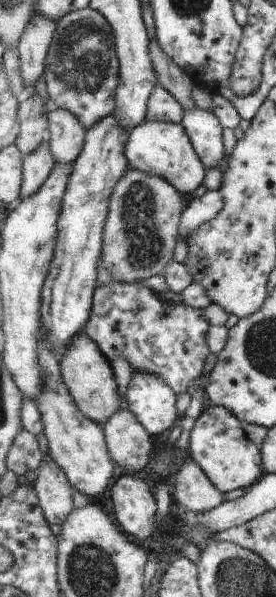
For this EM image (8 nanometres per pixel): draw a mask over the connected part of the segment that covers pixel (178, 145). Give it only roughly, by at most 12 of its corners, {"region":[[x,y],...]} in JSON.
{"region":[[182,125],[136,127],[126,155],[135,170],[186,193],[204,163]]}

